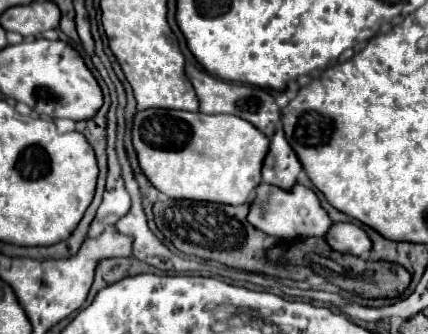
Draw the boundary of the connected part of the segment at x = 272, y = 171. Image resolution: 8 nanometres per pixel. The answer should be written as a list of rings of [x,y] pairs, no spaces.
[[[282,129],[276,131],[276,135],[270,141],[268,157],[264,161],[262,181],[288,191],[290,187],[296,185],[300,171],[302,171],[302,163],[298,155],[292,151],[292,147],[288,145],[284,131]]]

